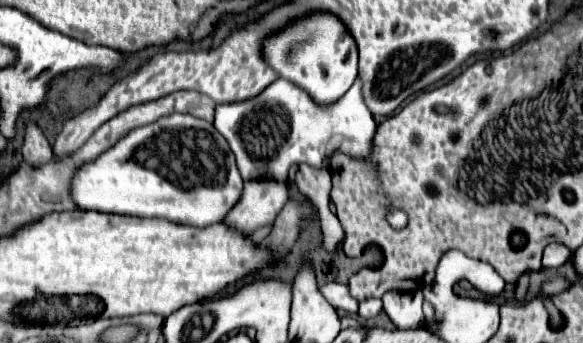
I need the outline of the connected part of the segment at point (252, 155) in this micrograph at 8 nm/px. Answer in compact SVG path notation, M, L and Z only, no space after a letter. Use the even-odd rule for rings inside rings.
M360 76L334 104L318 104L296 84L278 78L250 100L218 104L214 126L230 144L244 180L278 182L288 180L288 170L294 162L305 162L313 168L327 167L336 150L352 154L352 158L368 156L376 130L374 116L362 98Z

